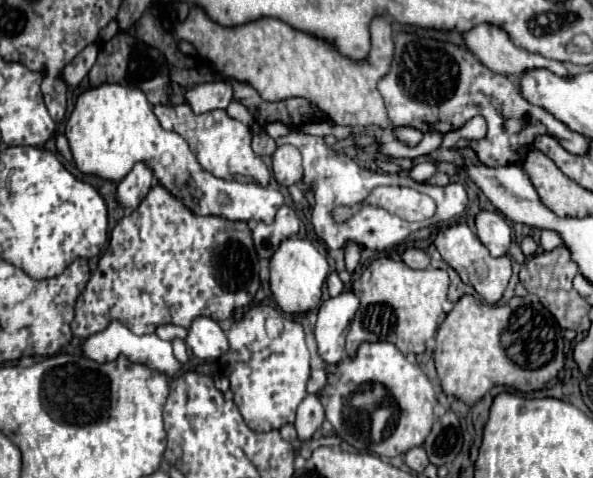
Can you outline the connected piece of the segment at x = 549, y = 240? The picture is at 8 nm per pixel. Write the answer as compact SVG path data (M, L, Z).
M545 229L543 233L541 233L541 249L543 251L553 251L555 247L559 247L563 241L561 241L561 237L557 235L557 231L551 231L551 229Z

